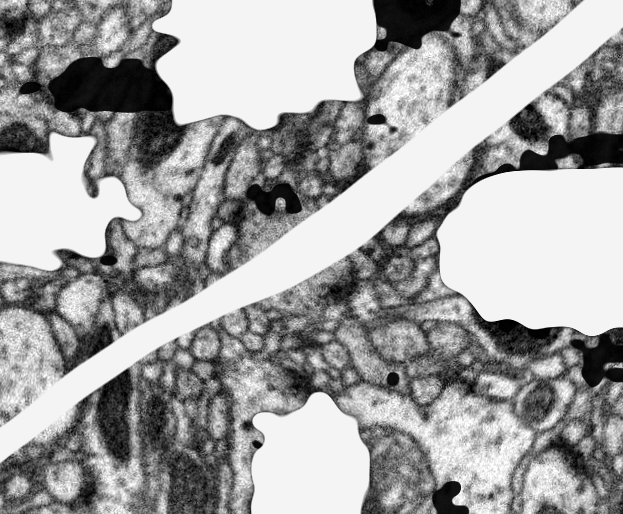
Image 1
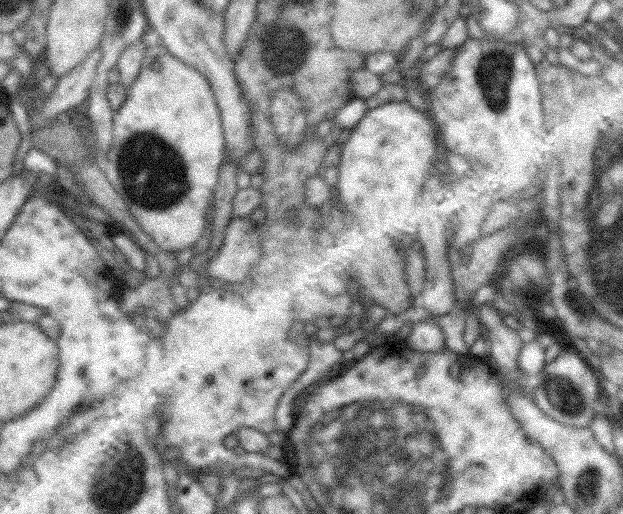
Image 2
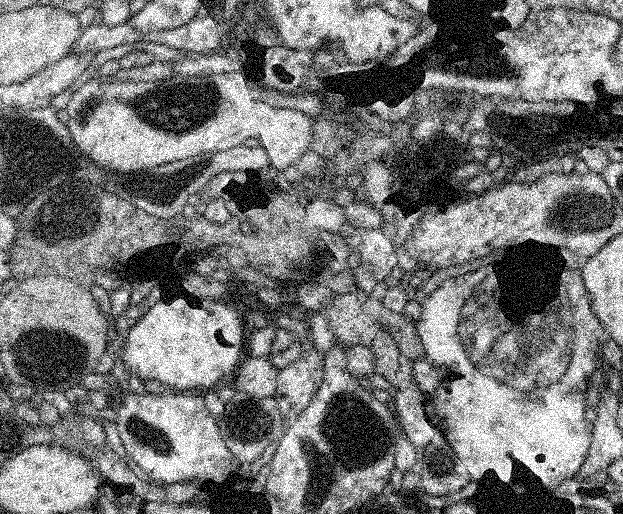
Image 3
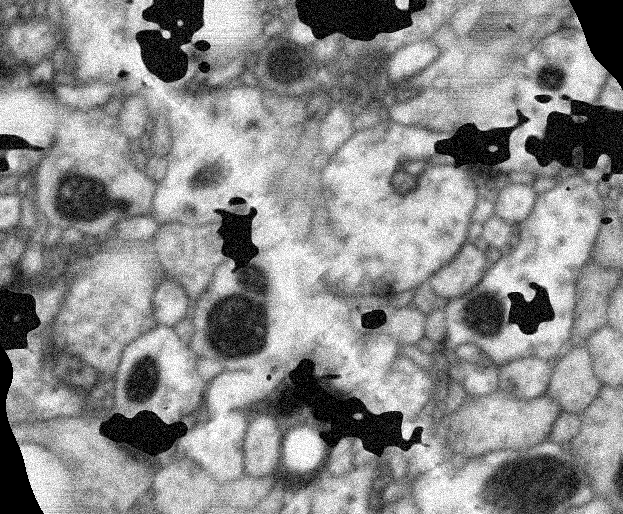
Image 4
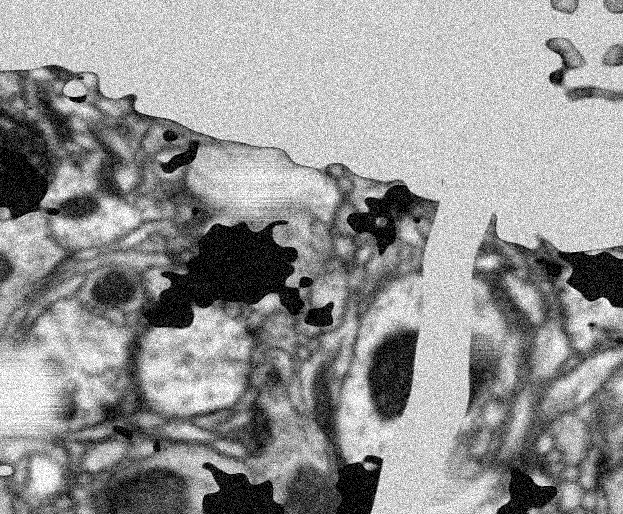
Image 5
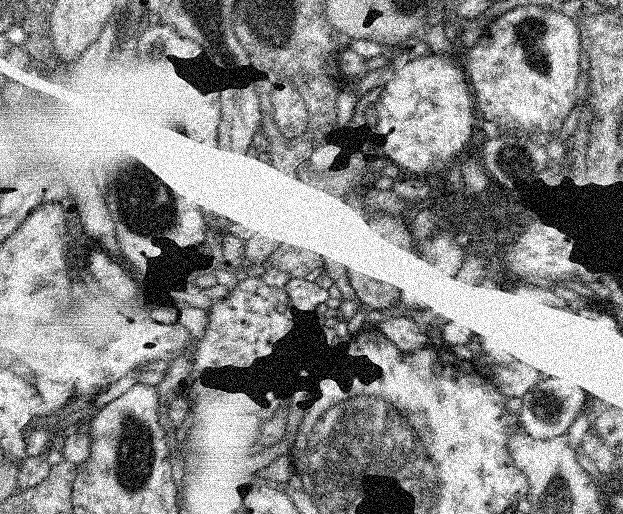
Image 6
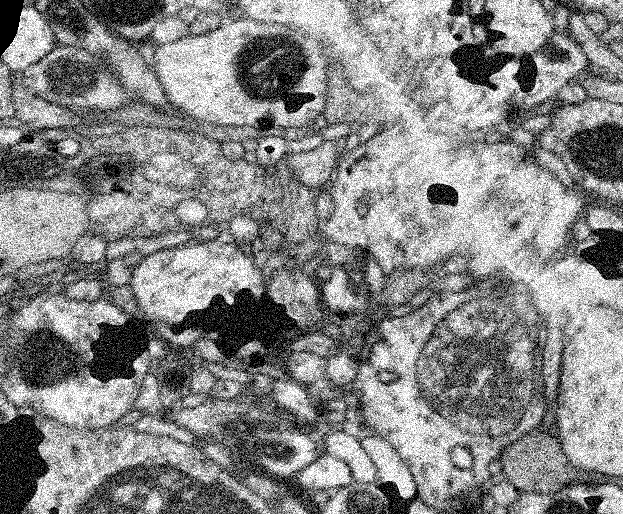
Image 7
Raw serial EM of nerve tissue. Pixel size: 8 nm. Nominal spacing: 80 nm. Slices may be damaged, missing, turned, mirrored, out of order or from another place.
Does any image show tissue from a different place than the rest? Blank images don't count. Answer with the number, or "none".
4

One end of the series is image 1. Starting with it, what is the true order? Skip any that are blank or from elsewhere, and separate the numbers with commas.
1, 3, 5, 6, 2, 7

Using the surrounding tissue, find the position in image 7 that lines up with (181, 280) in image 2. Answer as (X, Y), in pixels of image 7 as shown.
(351, 126)

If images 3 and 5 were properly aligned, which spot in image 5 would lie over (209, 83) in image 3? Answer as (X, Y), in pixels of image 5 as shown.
(485, 348)

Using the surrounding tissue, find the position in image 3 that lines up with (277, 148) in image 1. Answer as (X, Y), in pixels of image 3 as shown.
(200, 220)

